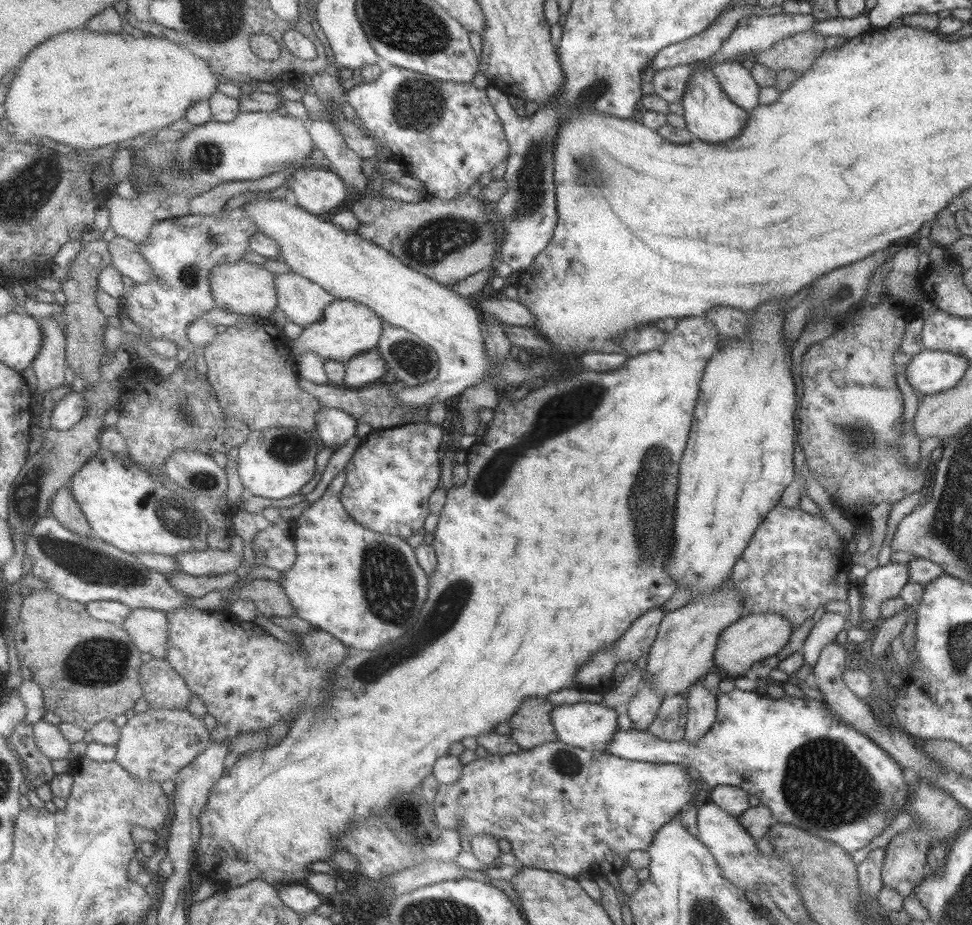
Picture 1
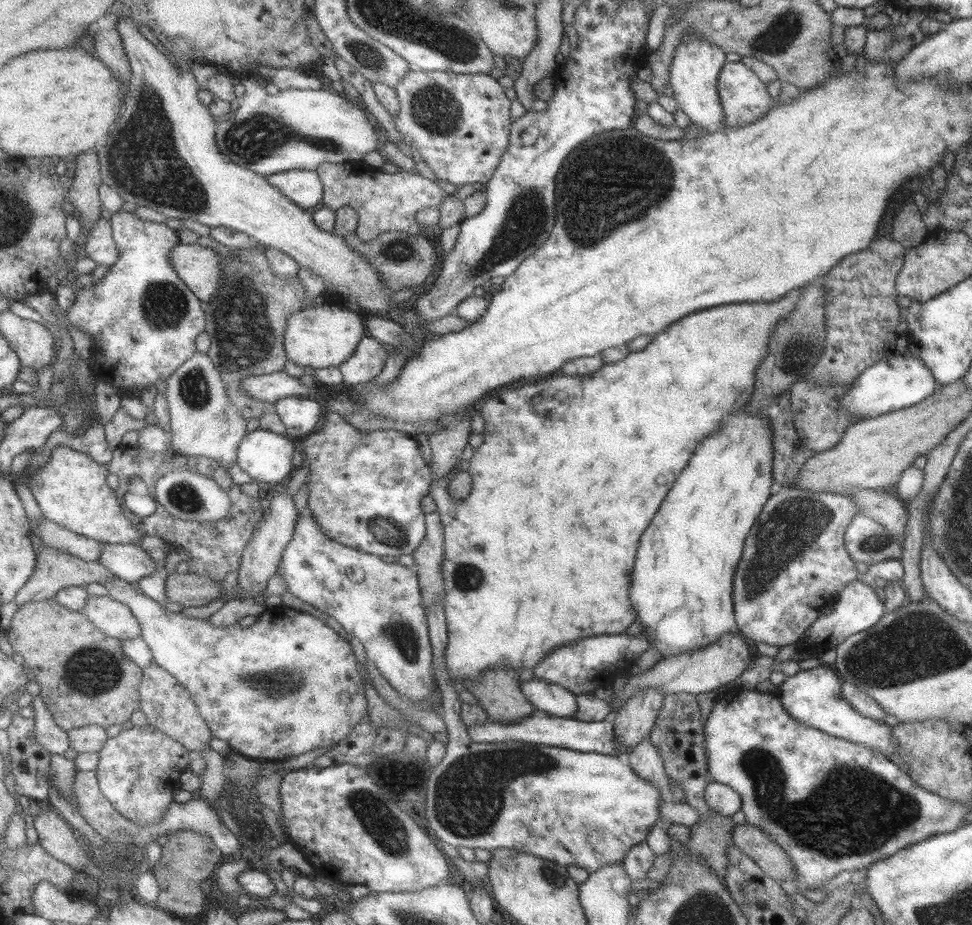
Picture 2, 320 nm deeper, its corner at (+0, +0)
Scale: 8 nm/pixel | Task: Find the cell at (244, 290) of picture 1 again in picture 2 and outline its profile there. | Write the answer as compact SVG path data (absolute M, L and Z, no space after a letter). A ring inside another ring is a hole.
M179 244L171 252L171 265L185 284L208 303L220 290L224 258L199 244Z

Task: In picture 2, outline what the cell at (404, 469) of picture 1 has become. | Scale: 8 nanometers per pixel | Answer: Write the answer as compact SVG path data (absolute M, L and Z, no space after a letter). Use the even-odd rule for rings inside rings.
M327 410L324 425L319 427L319 430L313 431L310 435L307 435L305 440L301 442L301 448L304 455L304 463L308 465L308 475L304 488L308 492L307 506L311 509L313 516L316 518L317 524L320 529L329 538L349 546L349 548L357 548L363 552L369 554L376 554L377 556L403 556L403 554L413 554L424 541L428 532L426 526L426 512L423 510L422 502L431 492L431 482L434 481L432 477L433 471L431 465L425 463L423 456L421 456L421 450L419 450L419 444L411 437L411 435L395 431L395 430L375 430L375 431L360 431L359 429L352 426L350 423L345 421L343 415L337 412Z

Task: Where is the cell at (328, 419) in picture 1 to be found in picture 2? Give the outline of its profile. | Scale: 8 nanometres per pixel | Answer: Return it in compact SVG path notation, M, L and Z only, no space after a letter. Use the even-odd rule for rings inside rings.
M309 395L287 396L278 400L275 405L276 414L290 436L310 435L327 412L313 396Z

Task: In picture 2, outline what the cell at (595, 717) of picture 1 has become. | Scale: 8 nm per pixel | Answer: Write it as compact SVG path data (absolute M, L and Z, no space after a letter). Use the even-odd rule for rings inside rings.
M534 676L528 682L522 682L523 692L537 709L559 718L573 718L576 711L576 696L553 682L545 682Z

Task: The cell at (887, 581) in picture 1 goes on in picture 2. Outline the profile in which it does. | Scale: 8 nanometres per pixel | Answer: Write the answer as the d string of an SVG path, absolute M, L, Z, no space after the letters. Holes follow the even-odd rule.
M851 581L839 592L837 602L829 614L819 614L819 616L802 632L797 642L804 650L821 650L835 648L842 640L849 635L867 630L873 626L885 612L881 600L873 592L872 586L861 584L859 581Z

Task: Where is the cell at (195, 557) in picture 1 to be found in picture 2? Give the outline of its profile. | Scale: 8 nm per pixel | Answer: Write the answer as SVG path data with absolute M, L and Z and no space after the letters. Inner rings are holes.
M103 543L99 561L117 577L130 583L139 582L157 570L147 551L134 543Z

